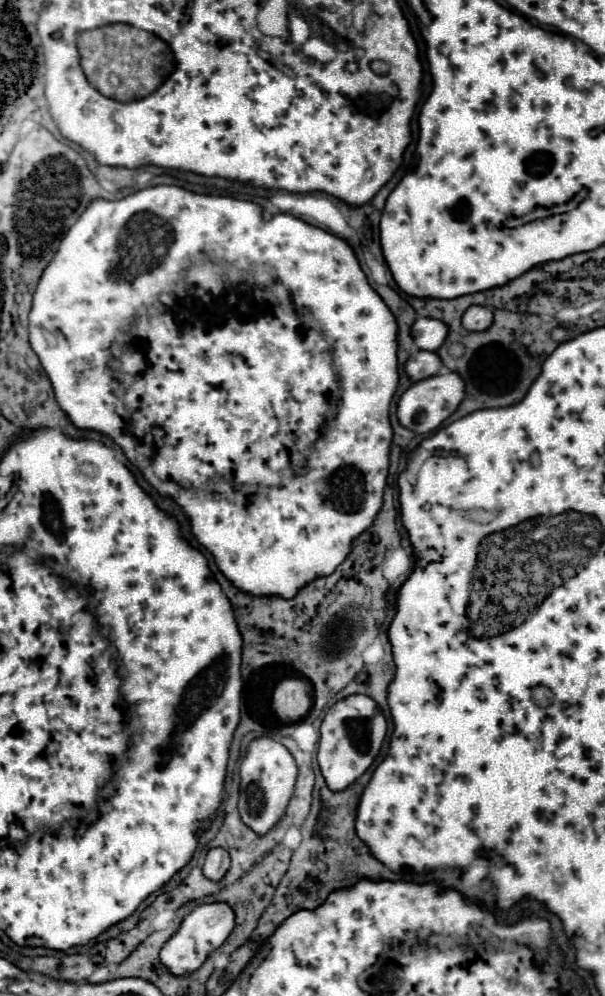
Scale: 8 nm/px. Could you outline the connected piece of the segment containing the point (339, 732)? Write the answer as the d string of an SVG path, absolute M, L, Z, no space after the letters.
M368 695L344 697L328 709L320 727L322 737L318 745L318 765L332 791L346 789L372 765L386 737L386 729L388 725L378 703Z

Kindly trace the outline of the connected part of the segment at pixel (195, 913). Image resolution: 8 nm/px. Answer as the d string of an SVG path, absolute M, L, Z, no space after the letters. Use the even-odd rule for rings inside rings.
M204 903L204 905L196 905L182 919L178 931L164 943L164 947L160 951L162 963L174 975L186 975L190 971L196 971L206 961L206 957L226 941L226 937L234 929L234 919L236 919L236 915L234 915L234 911L232 911L232 907L228 903Z

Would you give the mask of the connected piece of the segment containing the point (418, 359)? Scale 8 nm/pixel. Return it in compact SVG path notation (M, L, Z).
M418 351L406 363L406 373L412 381L420 381L436 375L442 369L442 361L434 351Z

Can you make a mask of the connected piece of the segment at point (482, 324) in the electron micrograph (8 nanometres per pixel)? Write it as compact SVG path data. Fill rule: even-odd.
M472 305L462 315L462 325L468 331L484 331L492 323L492 309L482 305Z

